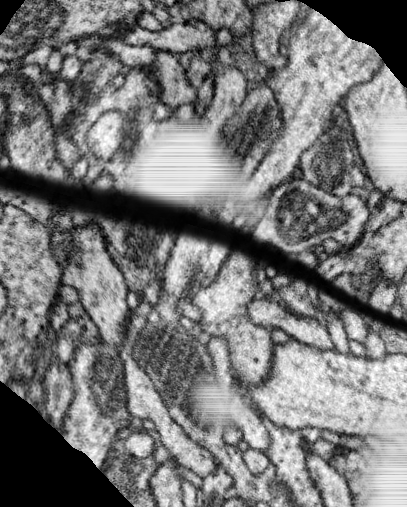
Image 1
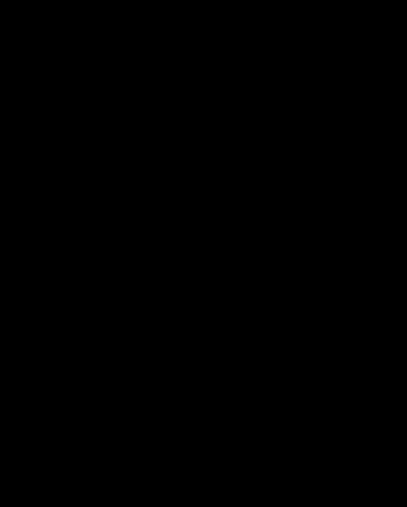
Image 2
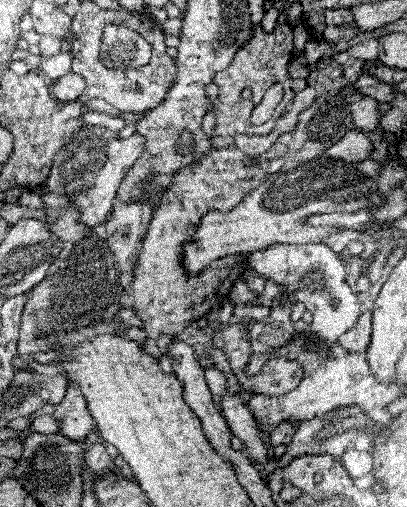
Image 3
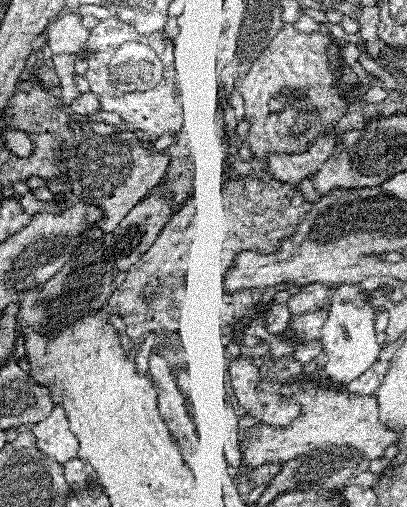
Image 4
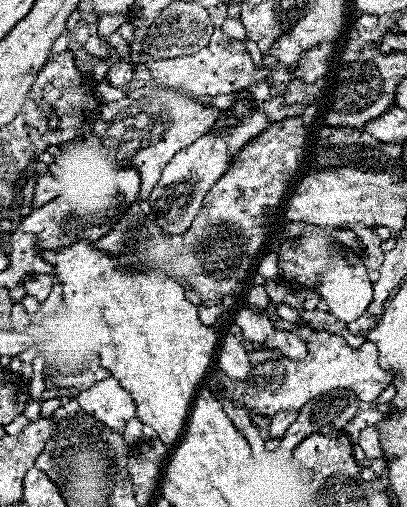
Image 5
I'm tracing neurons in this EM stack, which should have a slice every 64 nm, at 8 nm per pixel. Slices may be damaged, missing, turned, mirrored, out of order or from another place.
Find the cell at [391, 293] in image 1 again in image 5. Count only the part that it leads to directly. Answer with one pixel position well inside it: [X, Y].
[282, 422]

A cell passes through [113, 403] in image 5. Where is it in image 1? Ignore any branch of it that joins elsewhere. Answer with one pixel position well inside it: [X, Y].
[250, 422]

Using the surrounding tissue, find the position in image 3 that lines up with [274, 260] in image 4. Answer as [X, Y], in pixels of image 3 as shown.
[240, 222]

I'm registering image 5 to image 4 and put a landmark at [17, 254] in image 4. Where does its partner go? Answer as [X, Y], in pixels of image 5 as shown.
[52, 222]

